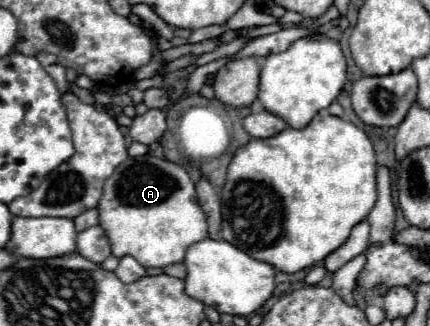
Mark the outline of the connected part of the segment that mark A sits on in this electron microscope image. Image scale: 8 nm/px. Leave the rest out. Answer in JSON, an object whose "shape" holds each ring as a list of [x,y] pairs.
{"shape":[[[151,154],[139,158],[127,158],[123,164],[117,166],[113,176],[105,180],[101,200],[97,204],[99,210],[99,226],[105,230],[105,236],[111,244],[111,254],[115,258],[133,256],[141,266],[167,266],[175,262],[183,262],[185,250],[207,238],[207,222],[205,214],[201,212],[195,196],[195,184],[191,182],[189,174],[183,166],[167,162],[163,158],[155,158]]]}

